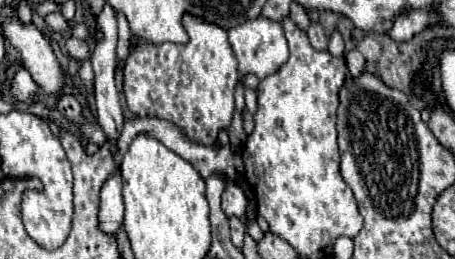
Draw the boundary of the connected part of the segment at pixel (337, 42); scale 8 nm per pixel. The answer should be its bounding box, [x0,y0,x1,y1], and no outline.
[328,30,344,58]

